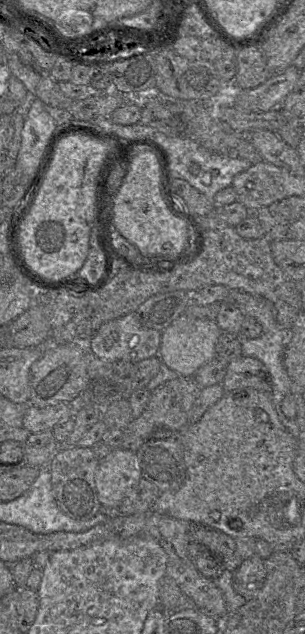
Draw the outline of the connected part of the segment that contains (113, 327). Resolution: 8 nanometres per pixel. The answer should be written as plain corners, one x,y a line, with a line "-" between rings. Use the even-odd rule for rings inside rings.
131,312
105,322
87,342
88,351
106,360
137,363
158,356
161,332
144,327

